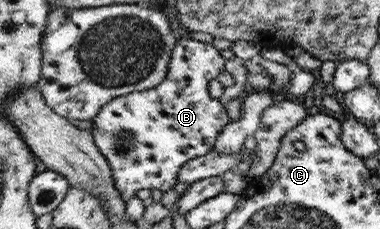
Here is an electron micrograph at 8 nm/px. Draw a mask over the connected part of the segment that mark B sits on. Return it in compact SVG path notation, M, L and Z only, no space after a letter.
M182 38L172 58L169 78L161 86L116 98L93 121L92 132L97 145L108 157L114 169L117 187L126 202L136 198L140 190L160 189L165 192L174 189L175 185L180 184L180 174L186 163L209 154L217 147L217 140L226 126L230 125L231 118L230 111L226 110L226 103L210 95L210 80L216 79L224 69L225 60L215 46L193 38Z

